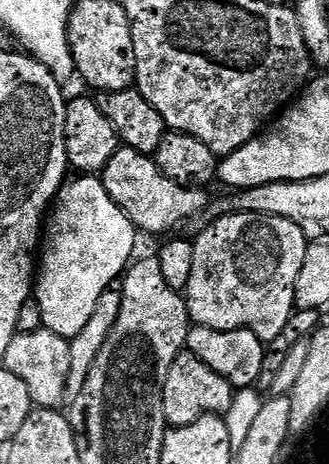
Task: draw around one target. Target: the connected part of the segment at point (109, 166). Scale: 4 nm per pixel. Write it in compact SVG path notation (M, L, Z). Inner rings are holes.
M120 145L119 150L113 152L101 171L101 179L105 191L127 213L136 231L142 233L143 230L147 234L163 234L166 230L175 230L182 222L189 221L202 210L206 211L209 206L206 189L171 182L169 176L157 168L154 157L125 145Z

